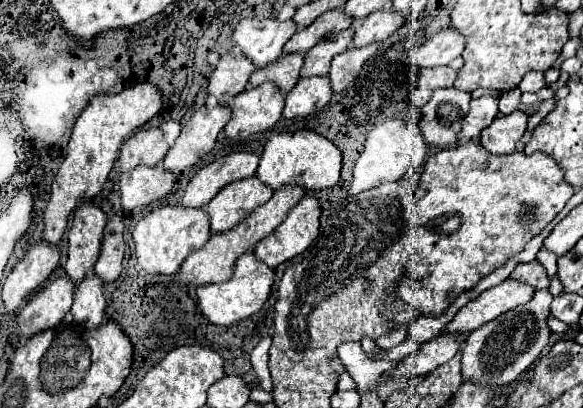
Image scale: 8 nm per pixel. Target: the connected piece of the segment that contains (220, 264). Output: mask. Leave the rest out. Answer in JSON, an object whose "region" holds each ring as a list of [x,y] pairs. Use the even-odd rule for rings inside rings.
{"region":[[[280,187],[278,191],[274,191],[274,195],[270,197],[268,203],[264,203],[262,207],[256,207],[256,211],[252,211],[242,223],[238,223],[238,227],[232,227],[230,231],[212,235],[210,241],[194,251],[180,267],[180,281],[184,285],[204,285],[204,283],[220,283],[232,277],[232,269],[234,269],[234,261],[238,259],[238,255],[250,251],[260,239],[264,239],[266,235],[270,235],[286,217],[286,213],[306,195],[304,187]]]}

